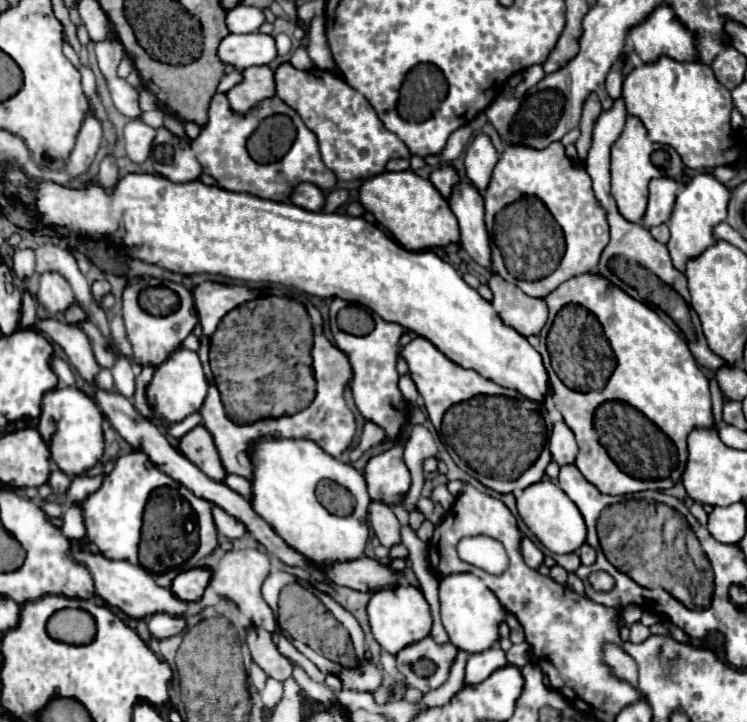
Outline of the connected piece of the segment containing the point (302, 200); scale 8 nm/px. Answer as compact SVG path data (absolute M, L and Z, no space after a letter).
M302 183L294 189L292 203L302 209L308 209L308 211L322 211L322 207L326 203L326 195L320 187L316 187L312 183Z

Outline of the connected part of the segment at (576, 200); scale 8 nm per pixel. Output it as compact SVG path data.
M554 143L548 149L536 151L526 147L506 147L498 165L494 167L492 181L484 193L486 203L486 225L492 225L494 213L502 209L502 205L508 205L510 201L518 201L518 197L534 195L538 197L552 213L552 217L562 225L562 231L566 233L566 253L562 257L558 269L550 275L538 281L514 281L510 273L503 269L503 258L499 249L492 246L492 265L500 277L506 281L518 285L526 295L530 297L546 297L554 289L558 289L558 283L564 279L572 279L576 275L590 273L594 265L598 263L598 257L602 249L608 245L608 225L606 225L606 209L596 201L592 191L592 179L586 173L586 169L578 163L566 157L564 145Z

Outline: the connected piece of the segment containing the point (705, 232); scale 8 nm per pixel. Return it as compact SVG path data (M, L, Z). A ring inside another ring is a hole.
M696 173L692 181L678 193L672 217L668 221L670 227L670 241L668 241L668 251L672 257L674 267L684 273L686 263L690 259L700 257L708 247L712 247L718 237L714 235L714 227L722 221L726 221L726 205L728 205L730 193L722 183L718 183L710 173Z

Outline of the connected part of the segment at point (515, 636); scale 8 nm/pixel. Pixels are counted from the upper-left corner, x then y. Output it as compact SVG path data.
M508 613L508 615L506 615L506 621L508 621L508 625L510 625L510 639L512 639L512 643L522 643L522 641L524 641L524 629L522 629L522 625L518 623L518 619L516 619L512 613Z

